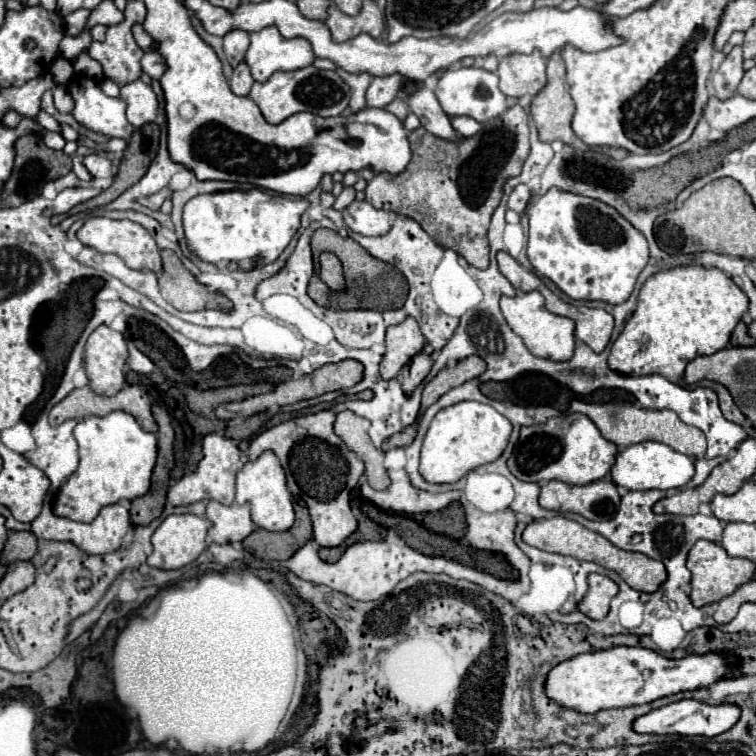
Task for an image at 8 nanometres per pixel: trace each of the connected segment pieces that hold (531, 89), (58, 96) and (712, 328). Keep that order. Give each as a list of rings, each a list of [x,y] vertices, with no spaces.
[[[540,50],[532,54],[506,56],[498,64],[500,90],[510,98],[536,96],[546,86],[546,58]]]
[[[56,86],[56,88],[54,88],[54,106],[56,106],[56,110],[62,112],[62,114],[70,114],[70,112],[72,112],[74,102],[72,102],[70,94],[66,92],[66,88],[62,88],[62,86]]]
[[[688,264],[656,272],[640,288],[638,308],[612,344],[608,366],[628,376],[662,374],[680,384],[690,360],[726,348],[734,326],[746,310],[746,294],[718,268]]]

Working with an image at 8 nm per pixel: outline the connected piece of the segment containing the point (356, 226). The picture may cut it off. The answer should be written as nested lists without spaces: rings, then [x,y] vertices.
[[[366,200],[352,202],[344,208],[342,216],[346,226],[362,236],[384,236],[392,228],[392,216],[384,210],[376,210]]]

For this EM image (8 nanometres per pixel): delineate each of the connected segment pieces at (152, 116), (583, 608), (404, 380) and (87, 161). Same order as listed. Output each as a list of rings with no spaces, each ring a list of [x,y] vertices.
[[[134,80],[120,88],[120,96],[126,102],[126,118],[132,126],[140,128],[156,120],[158,98],[148,84],[144,84],[142,80]]]
[[[590,574],[588,584],[588,594],[578,604],[578,610],[592,620],[602,620],[610,610],[610,600],[618,594],[618,586],[614,580],[602,574]]]
[[[422,352],[422,354],[416,354],[398,374],[398,382],[402,384],[402,390],[404,394],[412,394],[416,390],[416,386],[420,386],[420,382],[428,376],[432,368],[432,358],[428,352]]]
[[[90,154],[84,160],[84,166],[88,168],[88,172],[94,178],[102,178],[102,176],[112,176],[112,162],[104,156],[104,154]]]

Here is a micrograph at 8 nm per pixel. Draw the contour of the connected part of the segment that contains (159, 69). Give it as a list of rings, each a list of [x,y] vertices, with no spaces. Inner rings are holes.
[[[146,52],[144,58],[142,58],[142,70],[152,78],[152,80],[160,80],[162,74],[168,70],[166,66],[166,60],[156,54],[156,52]]]

